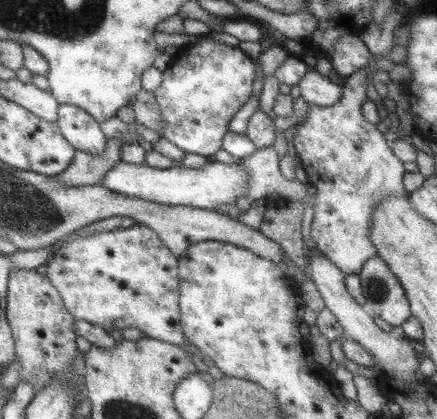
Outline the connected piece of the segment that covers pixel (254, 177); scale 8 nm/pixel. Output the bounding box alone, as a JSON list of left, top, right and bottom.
[237,145,314,209]

